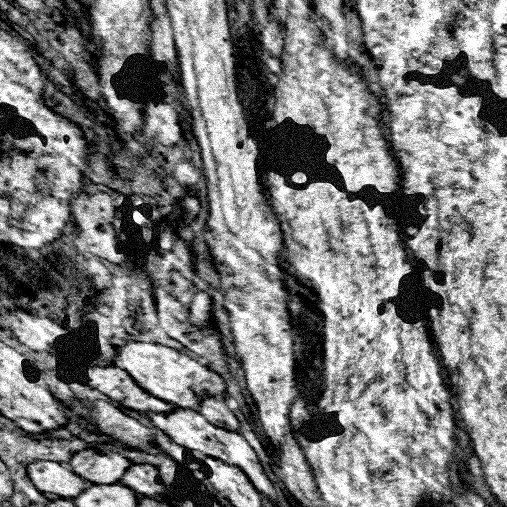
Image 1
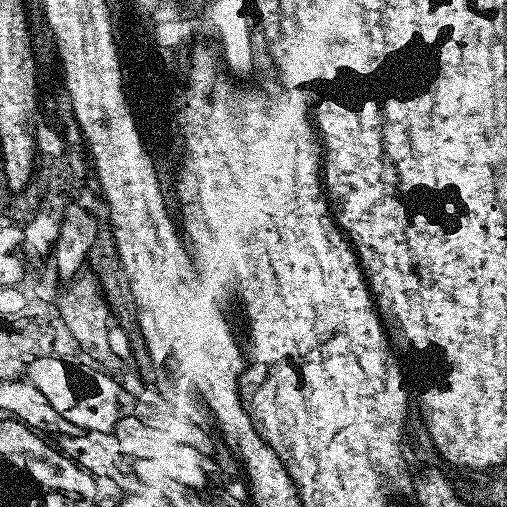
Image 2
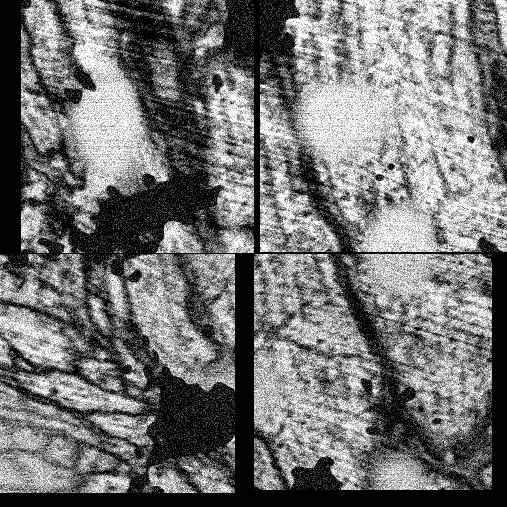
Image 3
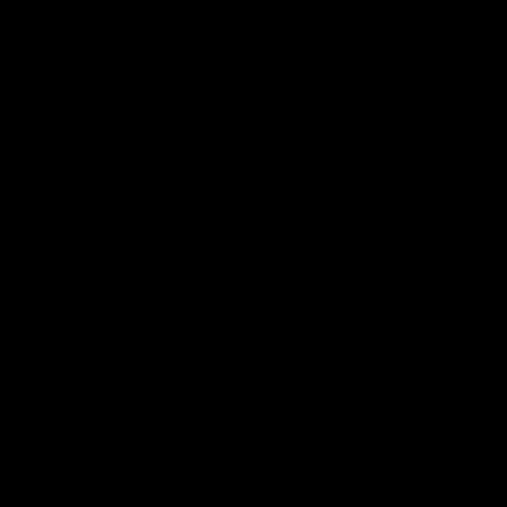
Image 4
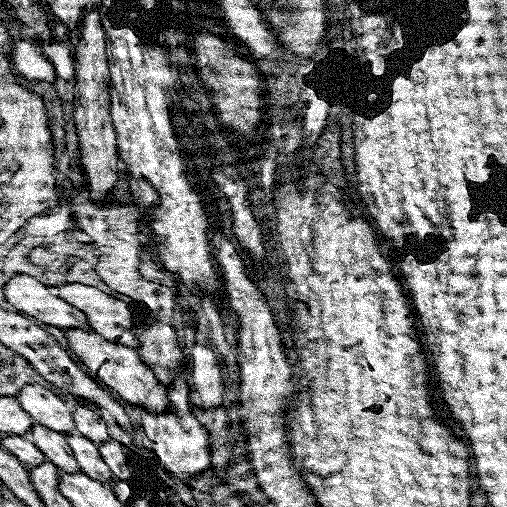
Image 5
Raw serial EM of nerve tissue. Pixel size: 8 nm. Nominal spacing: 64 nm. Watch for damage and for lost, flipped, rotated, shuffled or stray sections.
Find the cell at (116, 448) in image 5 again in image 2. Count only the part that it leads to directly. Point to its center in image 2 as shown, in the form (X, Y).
(103, 492)

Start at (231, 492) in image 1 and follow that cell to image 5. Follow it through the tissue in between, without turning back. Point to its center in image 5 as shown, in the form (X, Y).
(183, 450)

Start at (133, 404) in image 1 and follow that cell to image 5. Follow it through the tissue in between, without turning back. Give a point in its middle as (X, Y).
(34, 299)

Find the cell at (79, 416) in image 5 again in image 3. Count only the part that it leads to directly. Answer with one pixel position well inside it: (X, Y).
(33, 440)

